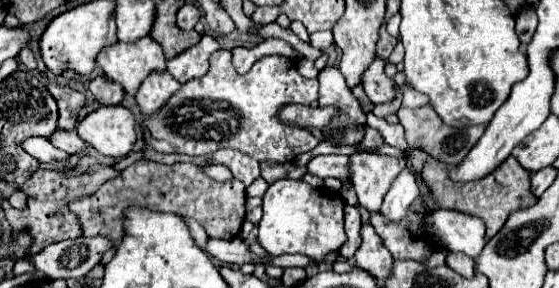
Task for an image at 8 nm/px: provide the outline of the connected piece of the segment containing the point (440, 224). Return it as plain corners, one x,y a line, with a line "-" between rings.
434,210
426,218
426,226
432,228
436,244
462,252
476,258
486,246
486,224
478,216
454,212
454,210

